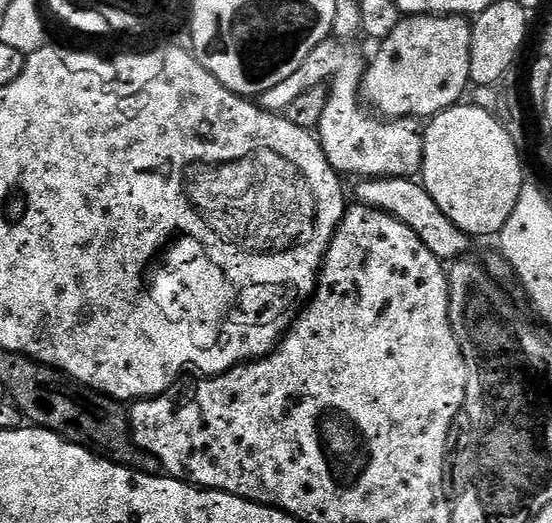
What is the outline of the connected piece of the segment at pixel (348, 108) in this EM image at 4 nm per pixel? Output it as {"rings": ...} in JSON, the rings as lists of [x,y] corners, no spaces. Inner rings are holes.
{"rings":[[[328,41],[317,45],[307,59],[306,65],[289,81],[281,81],[261,96],[264,111],[282,113],[294,101],[314,87],[329,84],[325,113],[317,128],[317,138],[323,147],[325,157],[340,177],[360,175],[360,180],[369,179],[415,179],[423,170],[423,137],[414,122],[405,119],[384,121],[382,118],[367,116],[368,108],[361,102],[361,88],[365,59],[343,41]],[[330,79],[335,79],[330,83]],[[367,110],[367,111],[366,111]]]}

